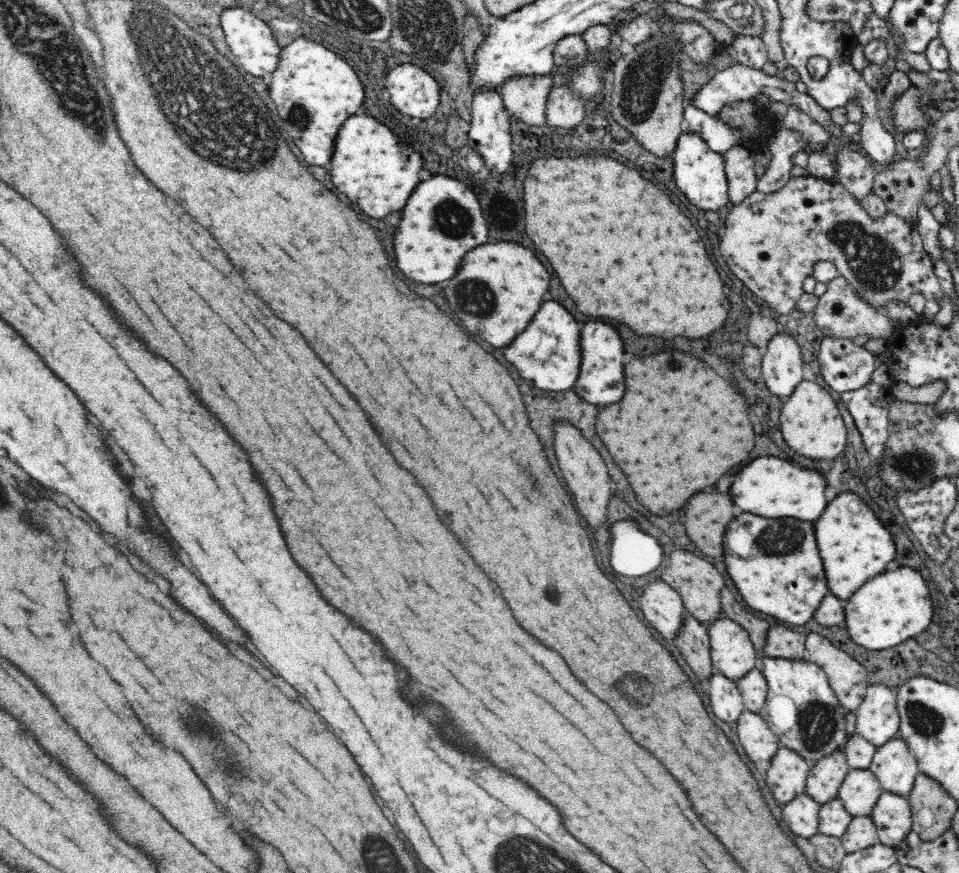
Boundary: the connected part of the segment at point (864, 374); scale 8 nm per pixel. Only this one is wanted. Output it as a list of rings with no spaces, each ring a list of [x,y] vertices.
[[[825,336],[822,339],[817,359],[824,386],[833,394],[835,392],[839,394],[852,392],[852,390],[860,390],[860,388],[868,386],[877,367],[875,355],[870,354],[864,348],[856,347],[852,343],[852,339],[833,339]]]

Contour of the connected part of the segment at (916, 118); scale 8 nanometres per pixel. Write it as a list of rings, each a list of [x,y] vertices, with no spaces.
[[[911,86],[894,101],[891,114],[887,119],[887,124],[892,132],[918,131],[918,128],[929,125],[924,112],[920,111],[918,98],[920,98],[920,90]]]

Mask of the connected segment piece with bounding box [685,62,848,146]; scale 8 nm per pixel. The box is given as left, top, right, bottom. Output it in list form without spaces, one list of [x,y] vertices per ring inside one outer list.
[[[737,62],[733,64],[730,68],[726,70],[718,71],[704,86],[700,86],[700,90],[694,92],[694,96],[690,98],[690,101],[686,102],[686,106],[696,107],[706,113],[714,115],[722,106],[728,104],[728,102],[734,102],[734,100],[746,100],[748,98],[762,93],[768,95],[772,100],[778,100],[778,102],[783,102],[789,107],[796,107],[802,109],[802,112],[808,114],[816,121],[823,129],[828,133],[831,138],[831,143],[839,142],[843,146],[848,144],[848,135],[842,131],[842,126],[836,124],[829,113],[830,110],[820,106],[816,100],[814,100],[807,92],[800,92],[795,83],[787,81],[780,76],[771,76],[762,70],[753,69],[749,66],[744,66]]]

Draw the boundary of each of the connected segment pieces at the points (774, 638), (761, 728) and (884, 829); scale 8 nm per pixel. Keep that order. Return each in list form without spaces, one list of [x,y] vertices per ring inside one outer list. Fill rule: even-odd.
[[[776,625],[768,629],[764,656],[770,658],[786,658],[790,660],[805,660],[807,636],[786,630],[784,626]]]
[[[744,711],[735,726],[742,748],[752,762],[772,762],[779,749],[779,738],[760,714]]]
[[[884,791],[871,814],[879,842],[898,847],[913,830],[913,812],[909,799]]]

